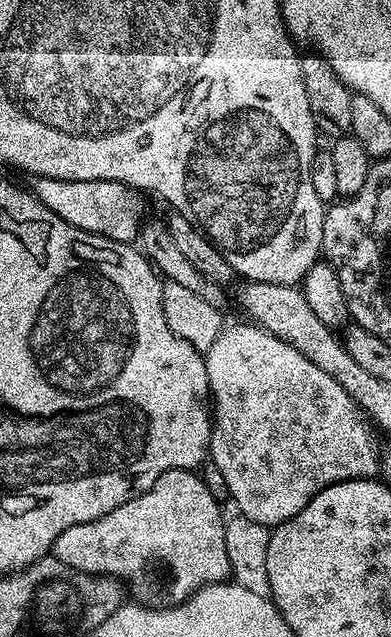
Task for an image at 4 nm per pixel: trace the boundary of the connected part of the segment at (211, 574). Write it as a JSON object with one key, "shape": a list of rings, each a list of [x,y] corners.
{"shape":[[[170,469],[161,475],[161,479],[157,479],[157,483],[153,483],[151,489],[146,489],[144,493],[137,495],[129,503],[121,503],[121,507],[109,511],[109,515],[105,515],[100,521],[81,523],[80,525],[74,525],[65,531],[61,531],[61,535],[55,540],[53,555],[61,563],[68,565],[70,569],[95,573],[99,577],[113,577],[116,579],[124,579],[123,577],[125,577],[131,580],[132,587],[139,593],[151,593],[156,589],[161,596],[168,597],[168,602],[178,603],[186,601],[198,589],[203,589],[206,585],[217,585],[226,582],[232,576],[229,555],[226,554],[225,547],[225,517],[219,514],[219,509],[221,509],[220,502],[215,500],[215,496],[211,494],[209,487],[205,487],[202,476],[198,472],[190,469]]]}

